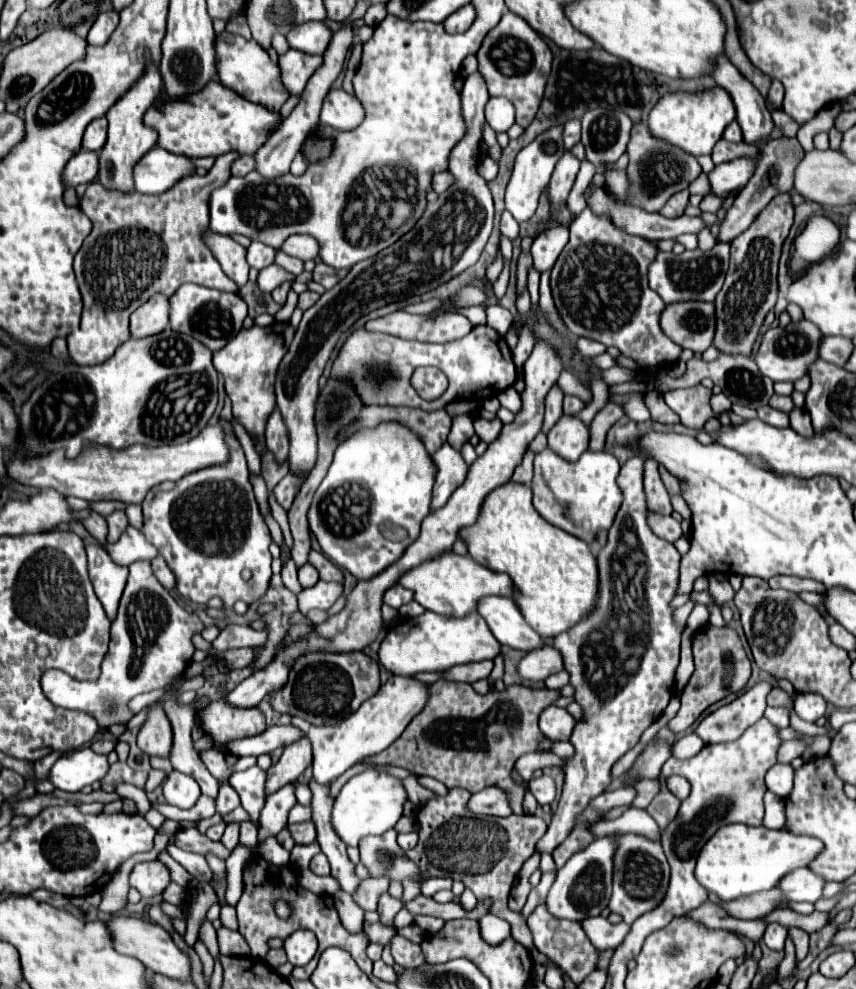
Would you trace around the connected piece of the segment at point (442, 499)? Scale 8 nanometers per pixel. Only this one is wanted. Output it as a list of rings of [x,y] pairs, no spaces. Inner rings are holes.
[[[444,443],[444,447],[440,447],[440,451],[436,451],[432,455],[432,461],[436,465],[436,483],[434,483],[432,505],[430,505],[434,511],[434,509],[444,507],[444,503],[450,499],[450,495],[466,479],[468,465],[460,457],[460,453],[454,451],[448,443]]]

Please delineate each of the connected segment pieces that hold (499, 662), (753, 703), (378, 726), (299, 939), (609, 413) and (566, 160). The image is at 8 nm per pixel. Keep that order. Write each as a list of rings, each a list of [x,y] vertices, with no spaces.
[[[501,654],[496,657],[494,661],[494,668],[488,677],[489,685],[490,685],[490,691],[494,691],[494,683],[496,683],[496,680],[500,679],[504,675],[504,660]]]
[[[760,681],[748,691],[744,691],[730,705],[720,707],[718,711],[704,717],[696,729],[704,743],[724,743],[736,741],[750,725],[754,725],[766,709],[766,695],[772,685],[768,681]]]
[[[392,675],[374,697],[364,701],[358,711],[354,711],[348,719],[344,719],[342,723],[338,723],[334,727],[314,727],[314,725],[306,723],[304,719],[293,716],[290,723],[300,727],[302,731],[306,731],[308,739],[312,741],[314,781],[328,787],[352,765],[386,749],[392,741],[396,741],[400,737],[400,733],[406,729],[410,719],[416,713],[420,713],[426,699],[428,699],[428,691],[426,691],[424,683],[420,683],[412,677]]]
[[[294,931],[286,941],[284,941],[284,949],[288,953],[288,961],[296,967],[296,965],[306,965],[314,953],[316,953],[316,935],[312,931]]]
[[[608,403],[596,414],[590,424],[590,443],[588,449],[591,451],[603,450],[608,430],[618,421],[624,422],[626,425],[630,420],[626,417],[621,406],[615,403]]]
[[[566,151],[560,157],[560,161],[556,163],[556,169],[554,169],[552,179],[550,179],[550,197],[556,205],[558,205],[558,201],[560,203],[566,201],[566,197],[574,185],[578,169],[580,169],[580,161],[570,151]]]

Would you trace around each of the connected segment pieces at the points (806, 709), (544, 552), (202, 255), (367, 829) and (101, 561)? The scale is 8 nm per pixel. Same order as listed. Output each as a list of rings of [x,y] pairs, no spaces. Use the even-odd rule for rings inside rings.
[[[800,693],[794,701],[794,711],[800,719],[816,723],[826,713],[826,701],[816,693]]]
[[[508,483],[500,489],[494,489],[490,497],[484,501],[480,517],[474,525],[464,527],[460,537],[468,545],[468,553],[474,561],[482,567],[498,573],[508,573],[516,583],[516,597],[514,601],[520,605],[524,619],[542,635],[542,637],[556,637],[570,627],[578,625],[590,609],[596,607],[598,599],[598,563],[596,555],[592,553],[586,541],[550,525],[540,517],[532,505],[532,491],[520,483]]]
[[[226,153],[216,157],[214,167],[204,175],[186,175],[174,187],[160,195],[142,195],[142,193],[120,193],[104,189],[100,183],[90,183],[82,199],[82,213],[92,221],[92,231],[84,239],[80,251],[74,257],[74,271],[84,299],[82,323],[80,329],[68,335],[70,357],[78,365],[98,365],[112,357],[120,343],[130,339],[128,317],[140,305],[144,305],[152,295],[164,293],[170,297],[182,283],[196,283],[226,293],[238,293],[238,285],[220,269],[220,263],[212,257],[208,247],[200,241],[200,231],[208,225],[208,197],[218,187],[224,185],[230,177],[230,163],[238,153]]]
[[[364,771],[356,777],[352,777],[342,789],[340,795],[334,801],[332,807],[332,827],[336,835],[348,845],[348,847],[358,847],[360,839],[368,835],[382,835],[388,829],[396,825],[396,821],[402,817],[402,807],[404,801],[408,799],[400,779],[390,777],[386,773],[378,771]]]
[[[86,545],[88,553],[88,573],[94,585],[94,593],[104,605],[104,611],[110,619],[114,619],[120,595],[126,585],[128,567],[116,565],[112,557],[100,545]]]

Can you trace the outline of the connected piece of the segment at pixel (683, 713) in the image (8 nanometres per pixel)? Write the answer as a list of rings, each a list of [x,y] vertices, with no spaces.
[[[706,625],[706,627],[698,629],[694,635],[692,651],[694,651],[696,669],[694,669],[688,685],[682,691],[682,707],[680,707],[678,715],[668,723],[668,729],[672,733],[686,731],[702,715],[704,709],[708,709],[712,703],[724,699],[728,693],[740,691],[750,677],[750,661],[742,649],[738,635],[728,627],[718,629],[714,625]]]

